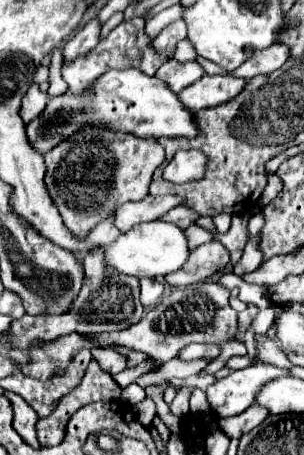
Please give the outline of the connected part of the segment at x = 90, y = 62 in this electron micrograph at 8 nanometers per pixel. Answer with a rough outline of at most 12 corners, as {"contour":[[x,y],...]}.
{"contour":[[124,21],[90,53],[62,61],[72,93],[108,69],[154,75],[164,55],[144,21]]}

